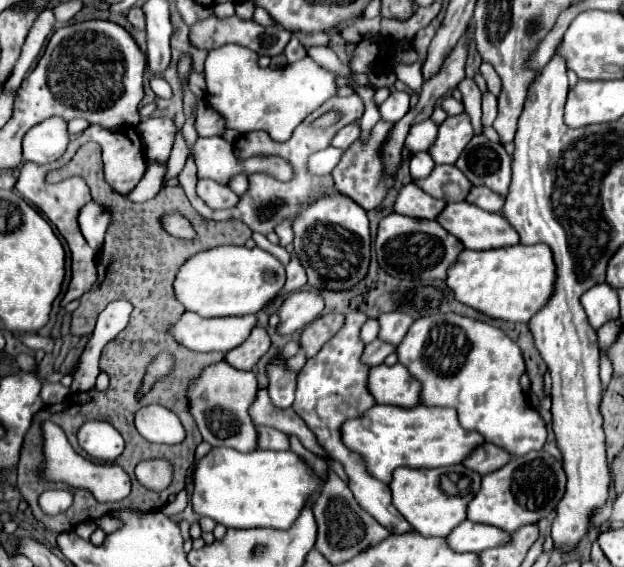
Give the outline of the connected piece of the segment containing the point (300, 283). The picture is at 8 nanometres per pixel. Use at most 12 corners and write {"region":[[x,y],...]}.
{"region":[[292,253],[284,299],[306,287],[306,271]]}

